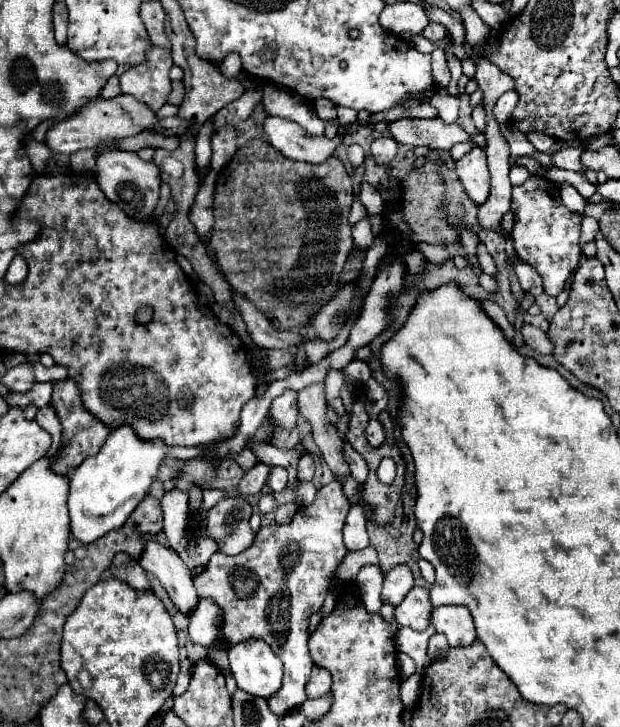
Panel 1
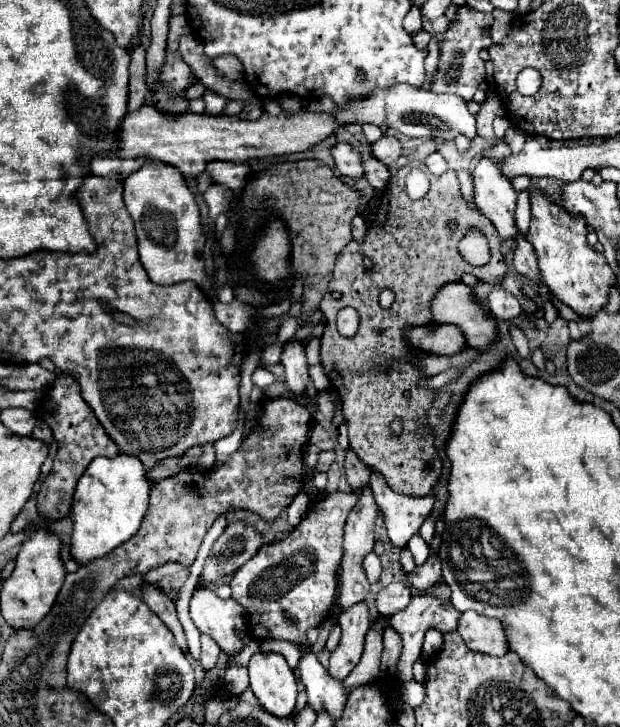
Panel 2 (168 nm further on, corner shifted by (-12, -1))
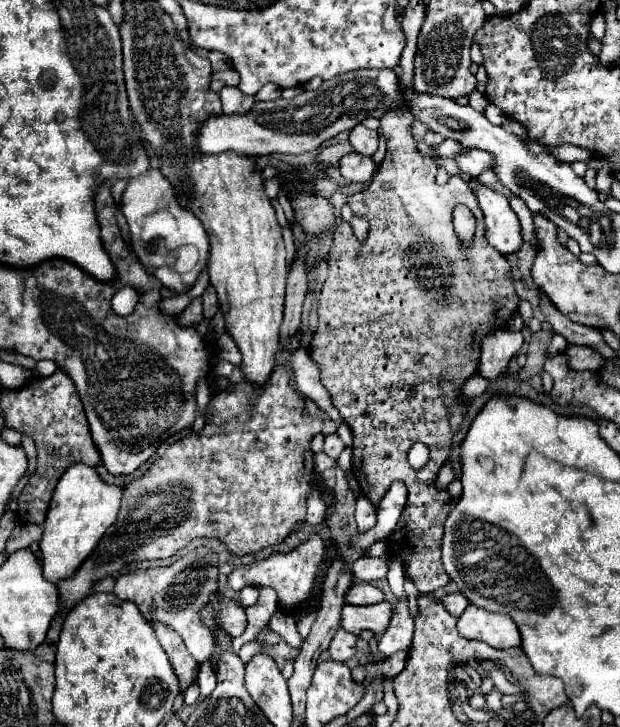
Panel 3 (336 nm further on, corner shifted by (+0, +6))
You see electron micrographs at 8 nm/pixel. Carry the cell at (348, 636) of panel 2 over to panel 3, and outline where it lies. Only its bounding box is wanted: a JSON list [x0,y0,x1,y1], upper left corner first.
[328,629,356,661]

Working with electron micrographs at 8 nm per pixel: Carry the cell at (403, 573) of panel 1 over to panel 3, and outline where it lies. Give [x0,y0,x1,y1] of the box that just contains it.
[348,583,384,605]

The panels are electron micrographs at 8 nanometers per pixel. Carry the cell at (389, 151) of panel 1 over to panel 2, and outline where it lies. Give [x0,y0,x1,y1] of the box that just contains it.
[372,136,402,166]

